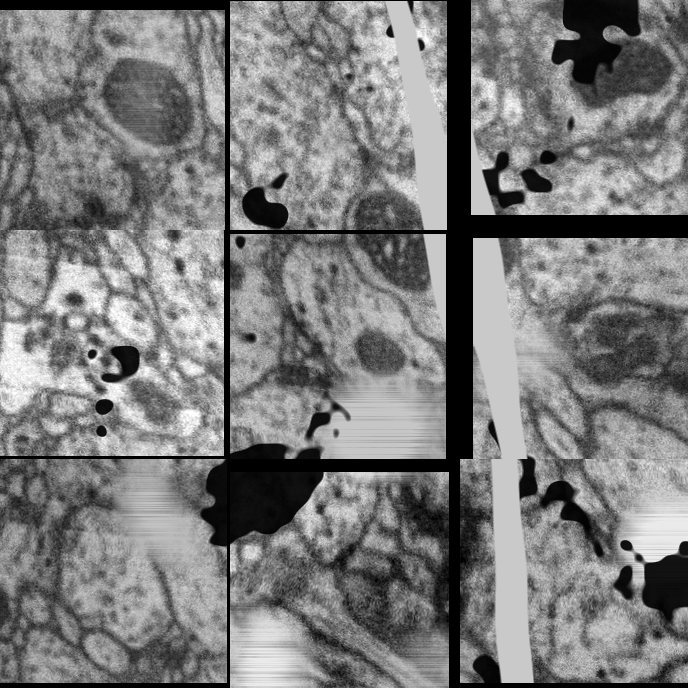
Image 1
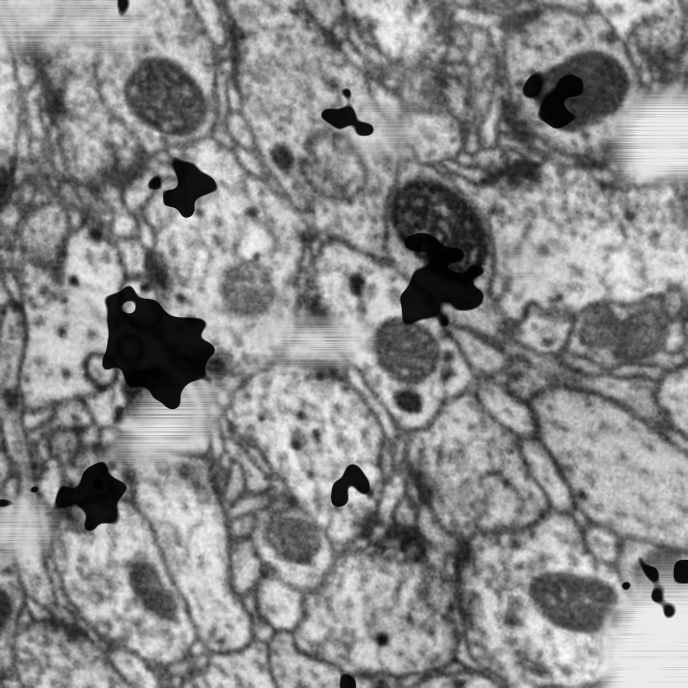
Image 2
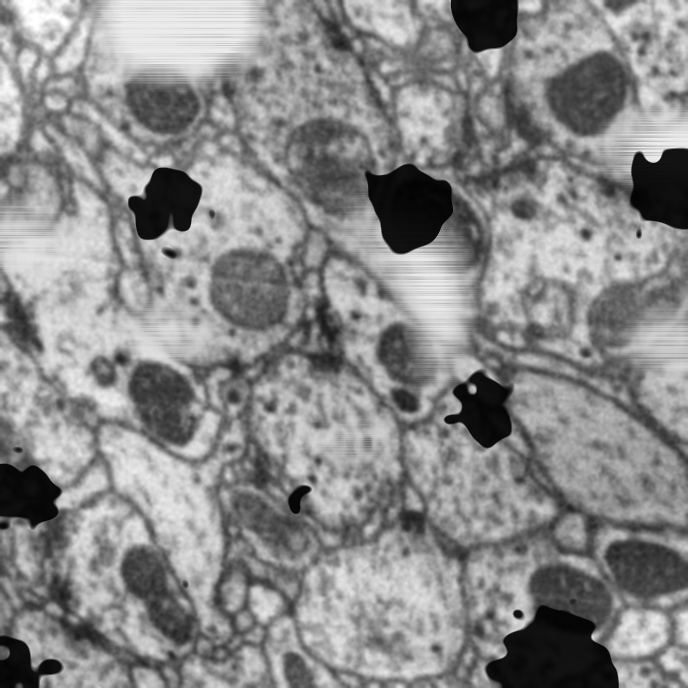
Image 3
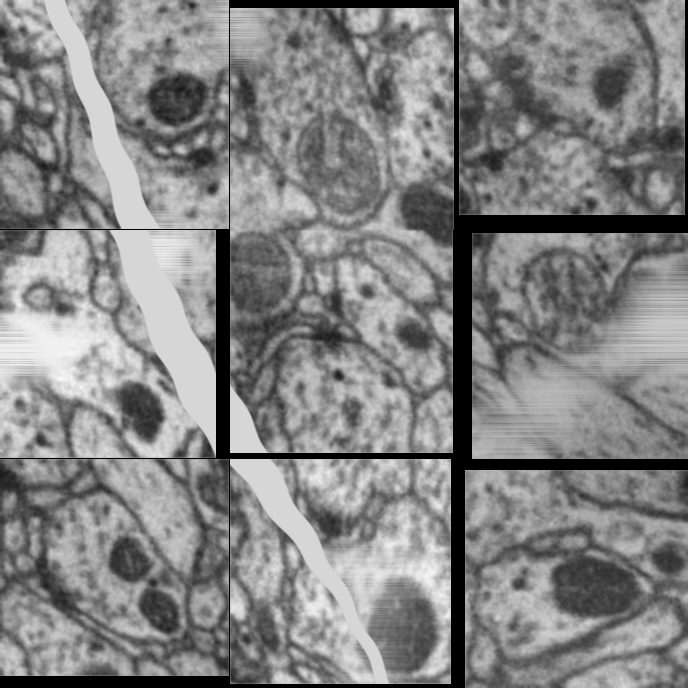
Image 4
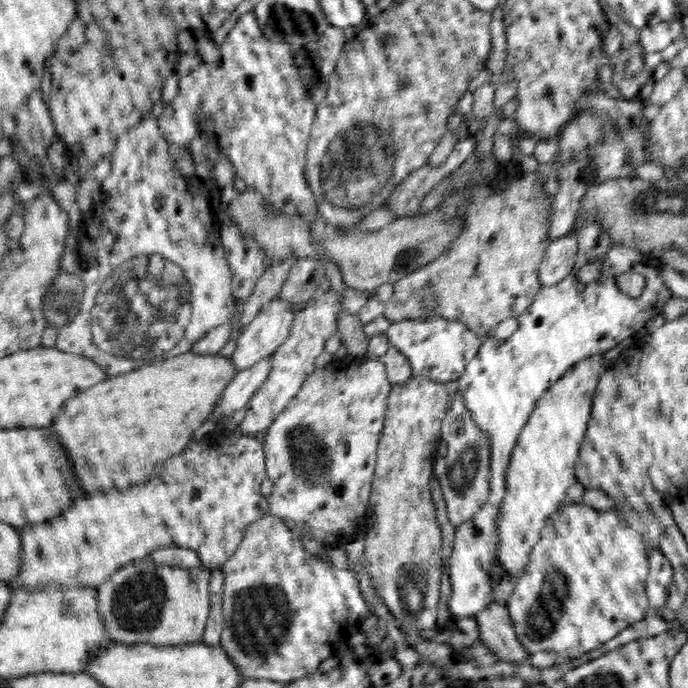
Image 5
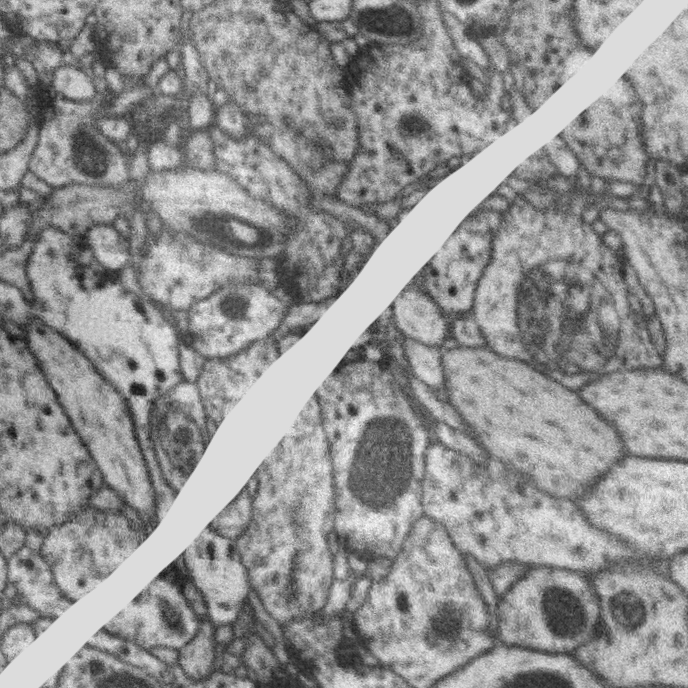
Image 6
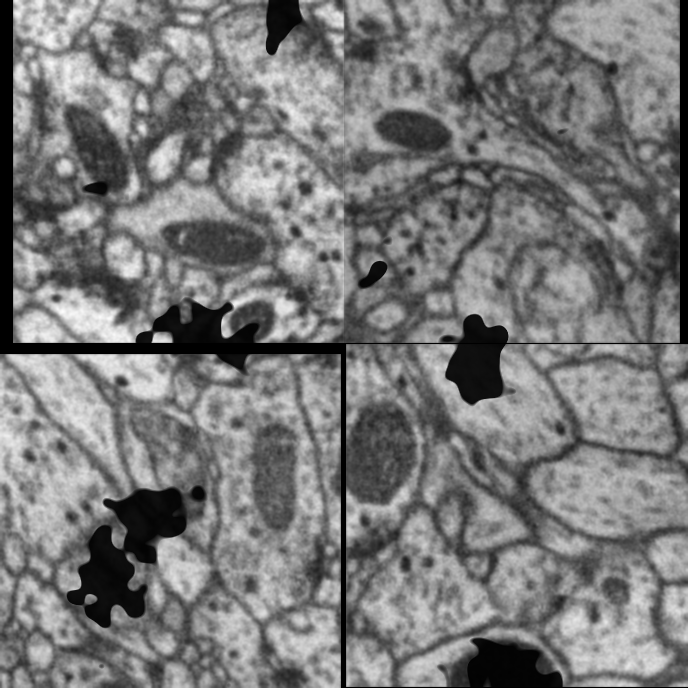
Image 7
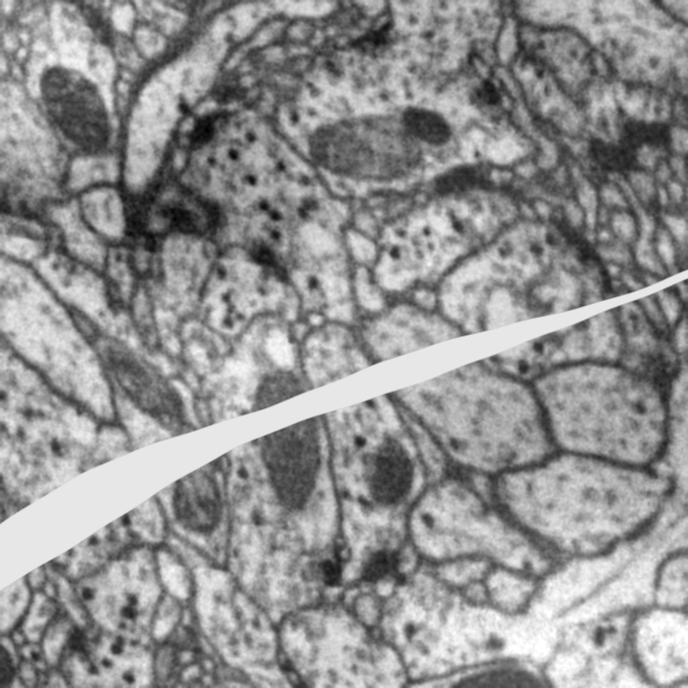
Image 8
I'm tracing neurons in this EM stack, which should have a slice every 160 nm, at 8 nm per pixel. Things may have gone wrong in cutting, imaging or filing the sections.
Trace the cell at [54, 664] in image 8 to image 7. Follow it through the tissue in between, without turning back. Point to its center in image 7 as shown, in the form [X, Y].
[40, 653]

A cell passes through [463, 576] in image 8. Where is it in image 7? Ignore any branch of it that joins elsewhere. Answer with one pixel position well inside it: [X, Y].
[492, 522]

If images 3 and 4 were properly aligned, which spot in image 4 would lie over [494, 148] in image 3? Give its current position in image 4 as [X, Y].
[493, 129]

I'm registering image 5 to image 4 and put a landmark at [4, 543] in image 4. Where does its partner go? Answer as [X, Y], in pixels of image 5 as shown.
[684, 557]

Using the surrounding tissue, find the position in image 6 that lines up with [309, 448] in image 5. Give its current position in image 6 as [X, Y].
[379, 449]

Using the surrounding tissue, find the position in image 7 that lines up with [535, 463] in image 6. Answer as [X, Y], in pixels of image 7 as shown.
[524, 452]

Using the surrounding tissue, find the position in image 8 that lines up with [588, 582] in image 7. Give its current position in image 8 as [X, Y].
[595, 607]

